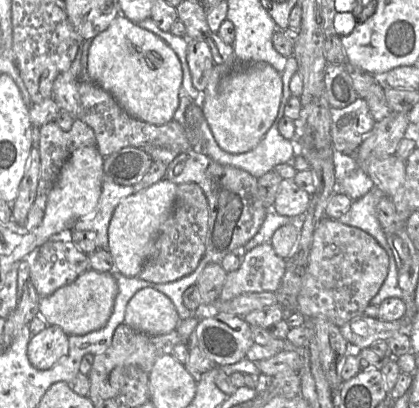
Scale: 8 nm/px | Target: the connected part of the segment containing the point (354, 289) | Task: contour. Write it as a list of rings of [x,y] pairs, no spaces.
[[[322,218],[313,234],[309,264],[298,296],[298,310],[308,320],[325,318],[338,327],[363,315],[384,283],[389,259],[365,231],[338,220]]]

